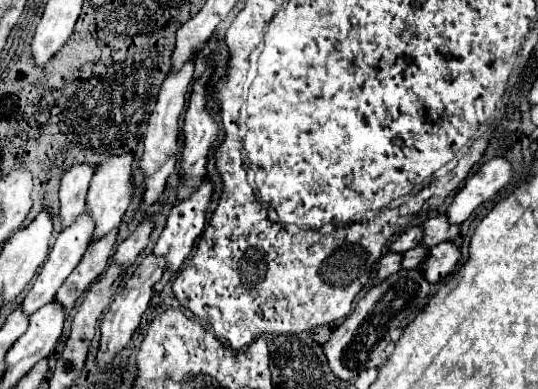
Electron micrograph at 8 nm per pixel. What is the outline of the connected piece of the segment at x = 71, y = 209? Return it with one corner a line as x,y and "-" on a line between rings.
79,163
79,165
73,165
69,171
65,171
61,179
61,189
59,189
63,227
71,225
77,219
77,215
85,211
85,195
93,173
95,173
95,167
89,163

